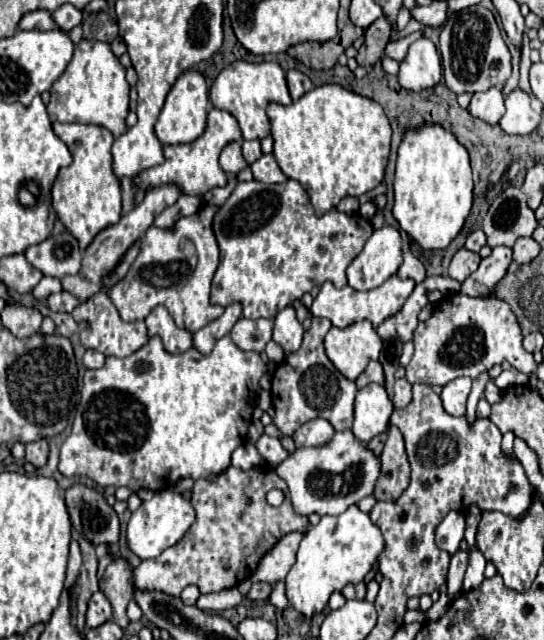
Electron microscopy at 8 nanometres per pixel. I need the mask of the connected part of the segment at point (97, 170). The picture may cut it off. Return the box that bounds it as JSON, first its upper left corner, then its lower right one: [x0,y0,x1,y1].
[52,122,120,250]

